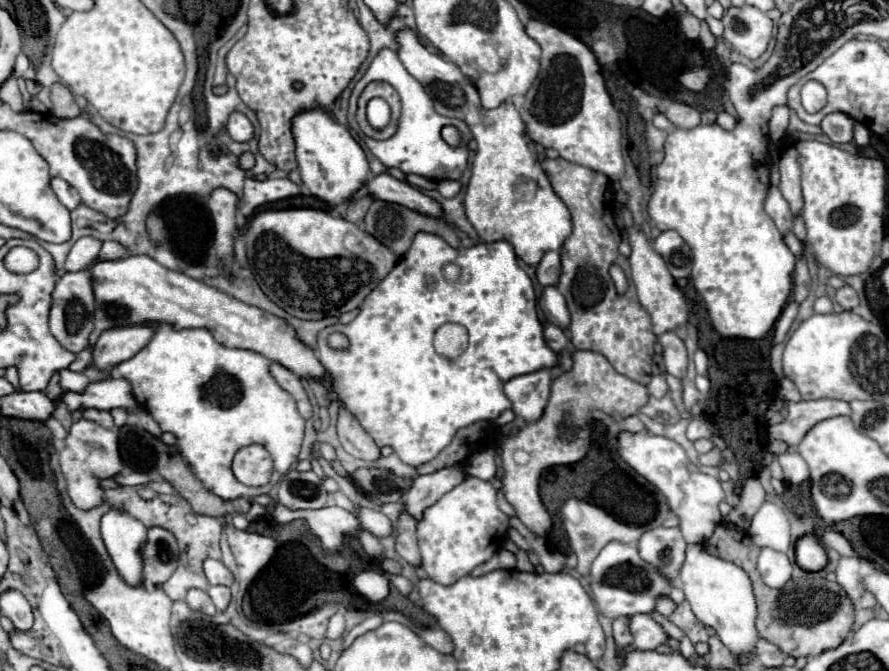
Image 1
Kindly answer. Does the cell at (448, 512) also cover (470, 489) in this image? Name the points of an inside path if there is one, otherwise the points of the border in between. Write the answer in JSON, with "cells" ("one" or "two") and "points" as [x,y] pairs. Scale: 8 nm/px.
{"cells":"one","points":[[460,502]]}

